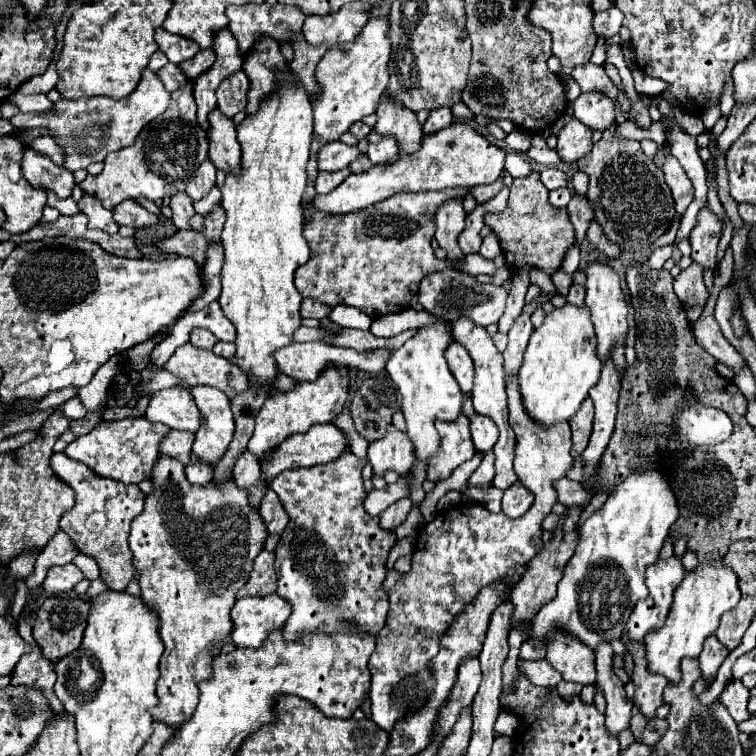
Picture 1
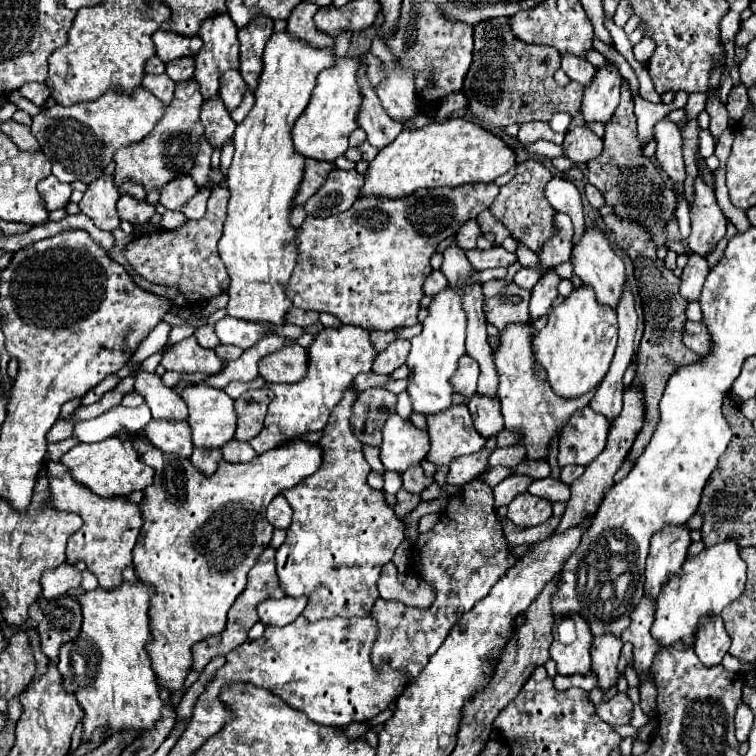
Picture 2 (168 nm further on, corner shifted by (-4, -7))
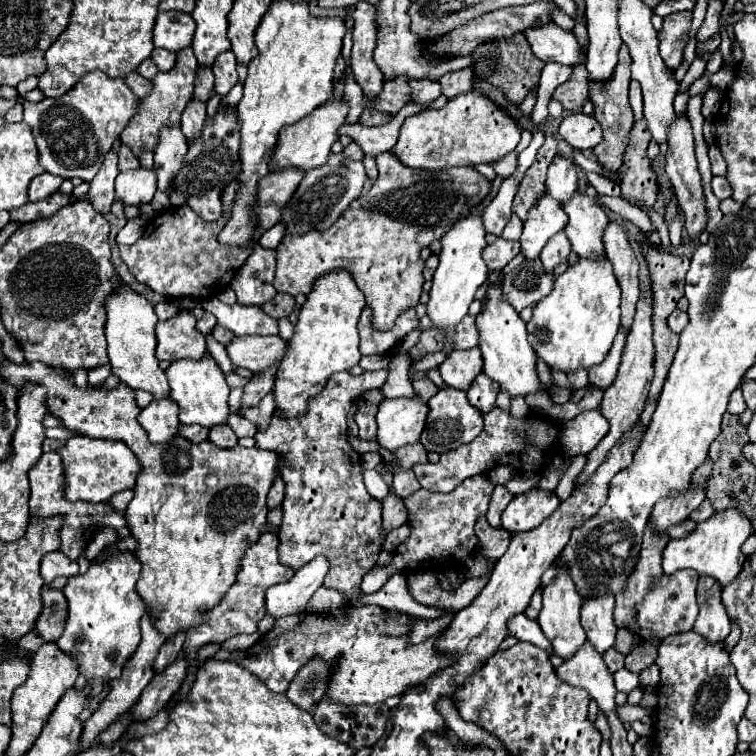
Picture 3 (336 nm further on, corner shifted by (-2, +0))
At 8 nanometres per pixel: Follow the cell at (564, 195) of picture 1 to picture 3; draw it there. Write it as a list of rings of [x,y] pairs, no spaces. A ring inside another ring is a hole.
[[[543,192],[523,222],[523,234],[519,242],[525,258],[527,260],[539,258],[539,252],[549,240],[549,236],[565,228],[565,220],[567,216],[561,204],[555,198],[551,198],[549,192]]]

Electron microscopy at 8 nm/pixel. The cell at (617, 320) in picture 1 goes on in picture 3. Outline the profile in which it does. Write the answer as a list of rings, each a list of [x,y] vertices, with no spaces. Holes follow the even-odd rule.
[[[577,190],[569,200],[561,202],[561,206],[569,216],[565,234],[571,240],[573,252],[579,258],[597,258],[603,254],[601,236],[609,218],[599,206],[597,198],[591,198]]]

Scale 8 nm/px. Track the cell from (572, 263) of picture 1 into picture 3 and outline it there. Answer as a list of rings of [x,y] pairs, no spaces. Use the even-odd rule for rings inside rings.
[[[555,156],[547,172],[547,190],[555,200],[567,200],[577,190],[577,166],[571,158]]]

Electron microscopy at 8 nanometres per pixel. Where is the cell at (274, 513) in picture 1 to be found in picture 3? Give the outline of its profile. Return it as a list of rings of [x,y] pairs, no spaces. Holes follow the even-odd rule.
[[[275,472],[275,480],[273,480],[273,486],[271,486],[269,496],[267,496],[267,508],[269,508],[269,510],[281,506],[281,502],[283,502],[283,492],[285,492],[285,484],[283,484],[283,480],[281,480],[281,474]]]

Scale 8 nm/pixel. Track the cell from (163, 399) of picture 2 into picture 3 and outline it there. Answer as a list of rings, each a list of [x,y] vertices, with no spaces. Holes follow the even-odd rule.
[[[117,274],[117,280],[121,282],[111,296],[107,296],[105,310],[107,310],[107,322],[105,322],[105,336],[107,336],[107,352],[109,352],[109,362],[111,362],[111,372],[125,382],[133,390],[147,390],[157,398],[169,396],[169,386],[167,386],[167,376],[159,368],[159,360],[155,356],[155,324],[157,316],[153,306],[147,302],[145,296],[133,292]]]

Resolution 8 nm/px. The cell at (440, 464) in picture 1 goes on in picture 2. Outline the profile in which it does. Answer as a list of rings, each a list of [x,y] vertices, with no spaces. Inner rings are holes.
[[[451,405],[443,415],[429,415],[427,429],[431,449],[427,459],[435,465],[449,465],[453,459],[483,449],[483,437],[473,429],[467,405]]]

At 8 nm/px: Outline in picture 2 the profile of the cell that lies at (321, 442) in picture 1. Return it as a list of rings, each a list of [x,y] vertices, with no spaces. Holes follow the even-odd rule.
[[[141,437],[135,439],[135,449],[141,453],[141,461],[155,469],[155,479],[145,489],[145,499],[141,501],[145,523],[133,549],[133,565],[139,581],[155,589],[155,595],[151,597],[153,641],[149,643],[147,651],[159,685],[169,693],[175,693],[185,691],[185,679],[193,667],[193,645],[211,635],[223,633],[227,625],[227,611],[243,593],[249,569],[259,561],[259,555],[271,543],[273,527],[265,519],[263,511],[275,495],[279,495],[283,489],[295,487],[321,467],[323,449],[317,443],[297,439],[257,455],[251,459],[251,463],[221,461],[211,477],[203,477],[189,463],[189,459],[179,459],[177,455],[167,455],[153,449],[153,445]]]

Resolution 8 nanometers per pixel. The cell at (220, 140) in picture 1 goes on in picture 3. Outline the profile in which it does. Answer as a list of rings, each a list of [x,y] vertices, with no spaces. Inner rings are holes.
[[[199,66],[197,68],[197,78],[195,78],[193,98],[207,102],[211,92],[213,92],[213,72],[211,72],[209,66]]]

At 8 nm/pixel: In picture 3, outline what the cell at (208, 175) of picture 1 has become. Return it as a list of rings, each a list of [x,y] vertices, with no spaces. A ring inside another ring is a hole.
[[[193,98],[193,100],[187,104],[187,108],[183,110],[183,114],[181,114],[181,130],[185,132],[187,140],[193,140],[195,136],[199,136],[205,118],[207,118],[205,104],[203,104],[201,100],[195,100],[195,98]]]

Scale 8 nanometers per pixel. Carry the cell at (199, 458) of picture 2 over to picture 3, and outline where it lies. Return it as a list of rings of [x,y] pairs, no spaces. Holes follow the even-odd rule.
[[[181,424],[181,426],[179,426],[179,434],[181,434],[183,438],[195,442],[195,444],[199,444],[201,440],[207,440],[207,432],[209,432],[209,430],[201,428],[199,424],[189,424],[189,426],[183,426],[183,424]]]

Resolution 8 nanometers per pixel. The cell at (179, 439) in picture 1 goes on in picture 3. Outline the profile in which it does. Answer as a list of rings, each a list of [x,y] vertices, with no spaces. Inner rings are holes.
[[[171,398],[153,400],[147,408],[141,410],[139,422],[147,430],[149,440],[159,444],[165,440],[171,440],[177,434],[179,418],[177,418],[177,404]]]

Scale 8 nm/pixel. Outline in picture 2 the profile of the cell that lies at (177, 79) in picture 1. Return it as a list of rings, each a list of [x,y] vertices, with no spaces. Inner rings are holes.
[[[161,73],[161,75],[145,75],[143,77],[143,87],[151,89],[151,93],[155,97],[159,97],[165,105],[171,103],[173,93],[175,93],[175,81],[165,73]]]

